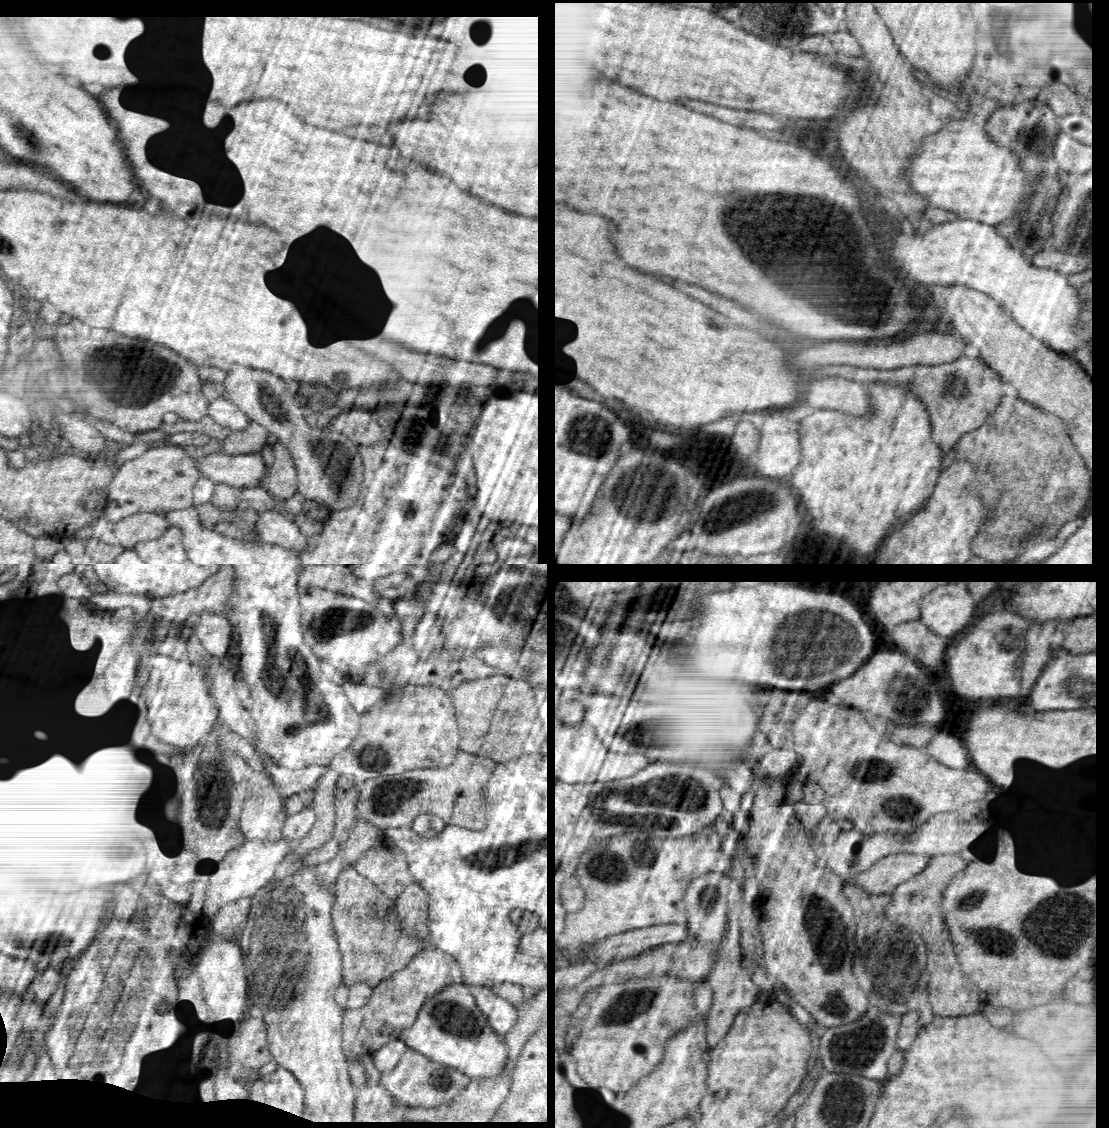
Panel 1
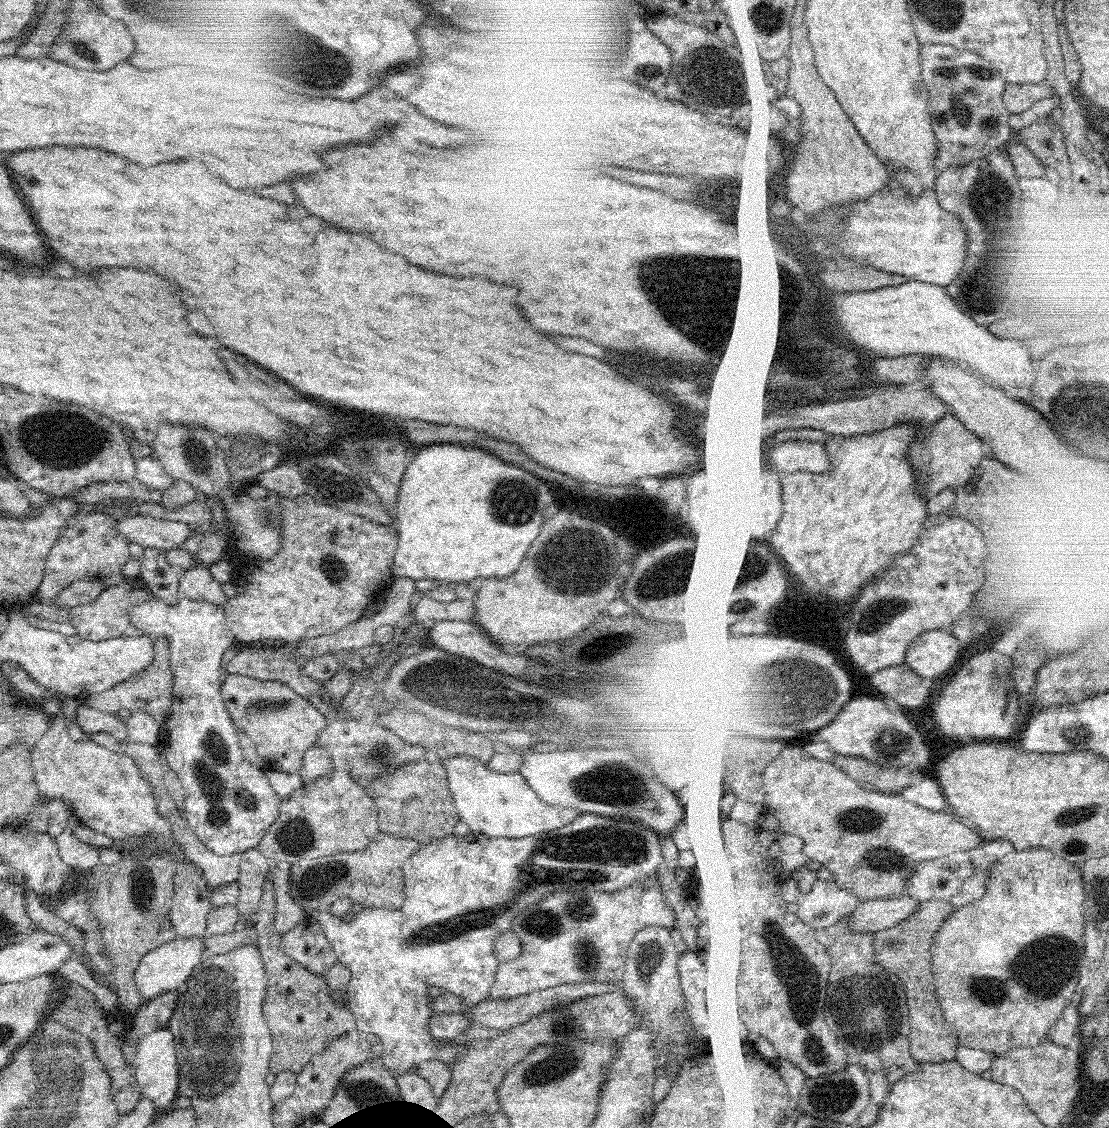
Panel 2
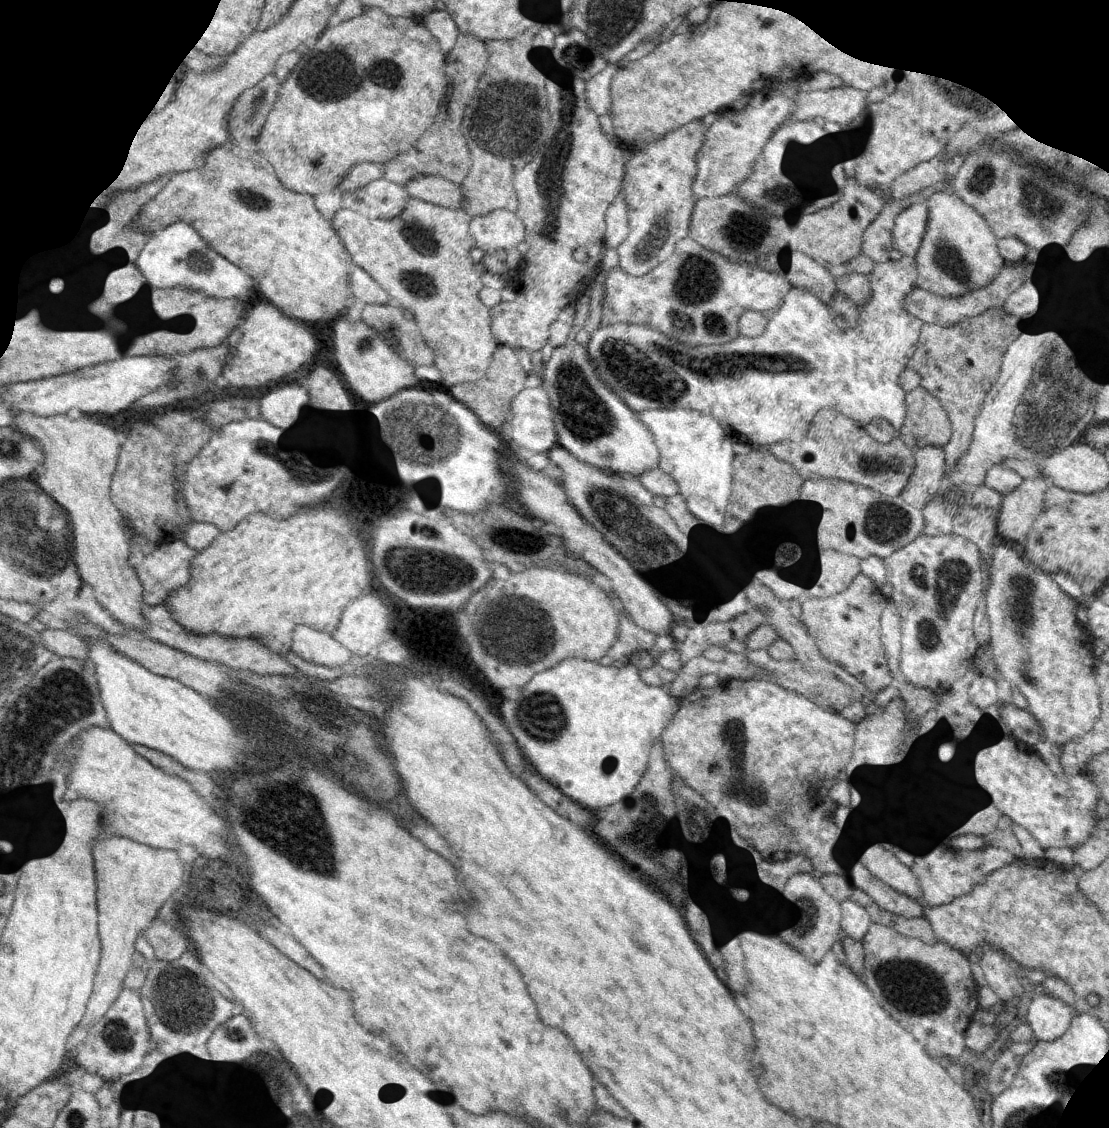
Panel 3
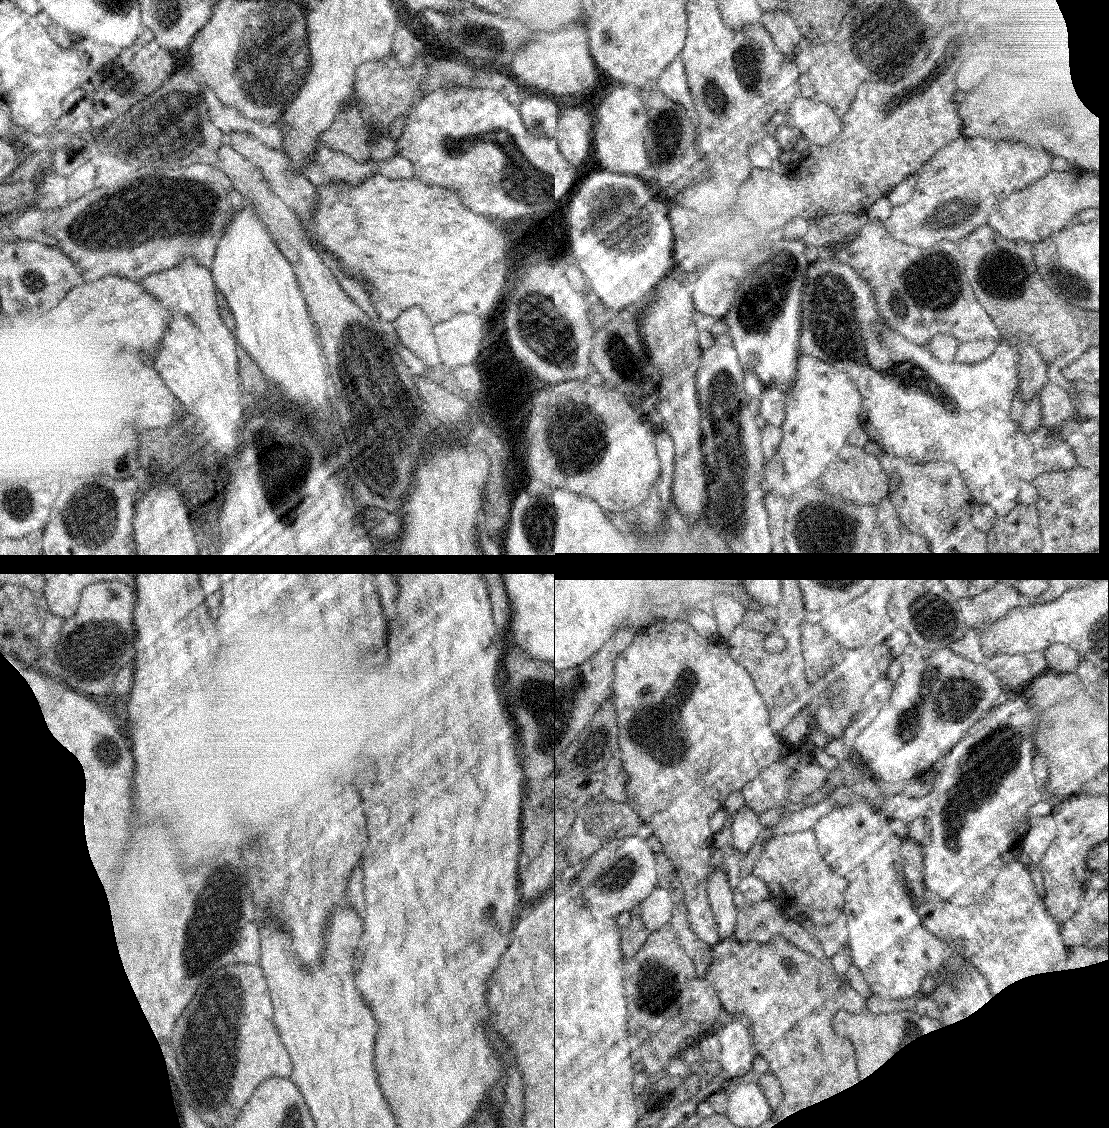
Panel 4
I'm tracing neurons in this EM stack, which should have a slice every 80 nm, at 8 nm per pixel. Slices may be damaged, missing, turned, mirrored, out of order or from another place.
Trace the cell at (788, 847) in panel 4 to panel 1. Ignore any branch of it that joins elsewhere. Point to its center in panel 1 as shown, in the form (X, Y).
(165, 554)

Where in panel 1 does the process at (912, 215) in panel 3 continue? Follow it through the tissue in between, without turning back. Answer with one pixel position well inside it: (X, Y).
(501, 1015)

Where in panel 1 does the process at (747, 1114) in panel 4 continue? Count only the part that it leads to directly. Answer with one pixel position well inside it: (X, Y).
(2, 411)

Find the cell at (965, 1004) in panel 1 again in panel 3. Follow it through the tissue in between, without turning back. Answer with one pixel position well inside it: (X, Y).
(441, 151)

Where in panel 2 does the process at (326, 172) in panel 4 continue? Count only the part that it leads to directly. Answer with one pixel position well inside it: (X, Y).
(945, 457)

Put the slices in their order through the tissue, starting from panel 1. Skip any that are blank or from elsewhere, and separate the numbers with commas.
1, 2, 3, 4

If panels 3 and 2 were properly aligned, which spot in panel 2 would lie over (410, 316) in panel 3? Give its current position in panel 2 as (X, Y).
(863, 788)

